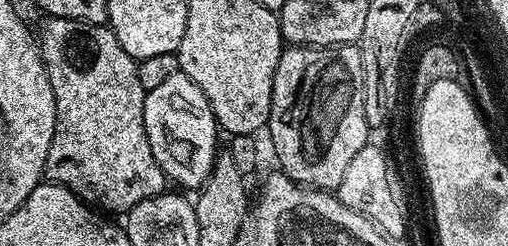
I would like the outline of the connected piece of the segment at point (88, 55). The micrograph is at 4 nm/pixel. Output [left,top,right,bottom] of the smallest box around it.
[40,18,168,213]

